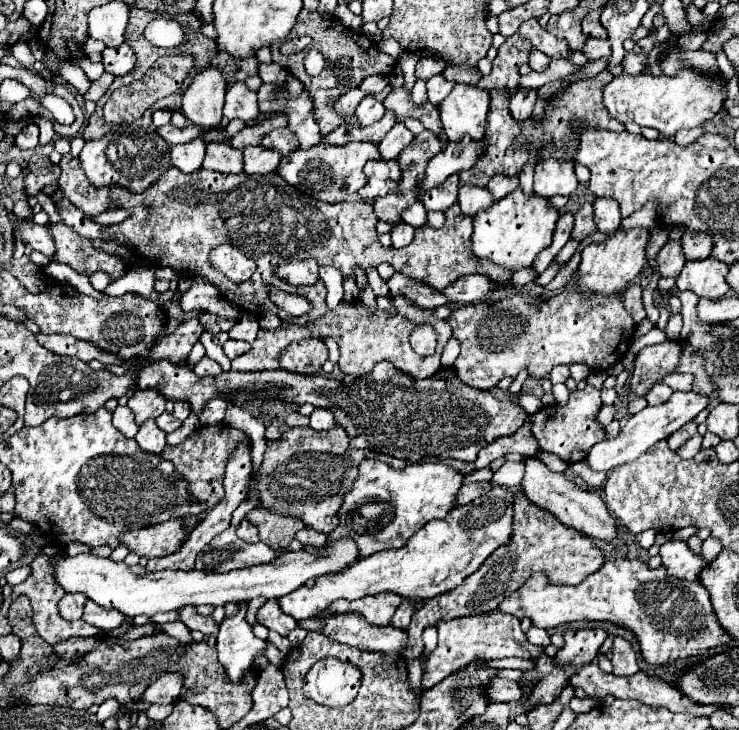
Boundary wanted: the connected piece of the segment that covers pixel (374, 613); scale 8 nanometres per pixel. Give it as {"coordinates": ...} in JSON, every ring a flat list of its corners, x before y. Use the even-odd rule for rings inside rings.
{"coordinates":[[377,593,377,595,369,595,357,601,345,601,339,599,335,601,325,613,321,613,319,617,329,617,331,613,361,613,371,625,377,627,385,627,391,623,391,617,395,613,395,609,401,605,401,597,397,597,397,593]]}

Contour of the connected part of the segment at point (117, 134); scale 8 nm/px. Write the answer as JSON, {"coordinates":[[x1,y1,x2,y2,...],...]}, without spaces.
{"coordinates":[[125,125,109,131,101,139,87,141,79,159,87,177,95,187,111,185,111,179,121,165,121,187,131,193,143,193,145,189,149,189,149,185,155,185,161,179,161,175,171,167,169,149,171,145,161,135,157,135,155,125,149,127]]}

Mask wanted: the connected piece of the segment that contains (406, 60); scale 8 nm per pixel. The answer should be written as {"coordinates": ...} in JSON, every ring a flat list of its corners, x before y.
{"coordinates":[[405,53,399,59,399,67,403,69,403,75,405,75,405,89,411,89,415,83,415,65,419,59,421,59,421,53]]}

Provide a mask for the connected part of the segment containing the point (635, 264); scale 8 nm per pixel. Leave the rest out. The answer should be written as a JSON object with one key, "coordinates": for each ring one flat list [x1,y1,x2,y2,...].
{"coordinates":[[633,227,629,231,617,229,615,233,607,235,601,243,591,243,583,249,581,265,579,265,579,287,581,291,593,291,601,295,613,295,623,291,645,267,645,247,649,241,649,231,641,227]]}

